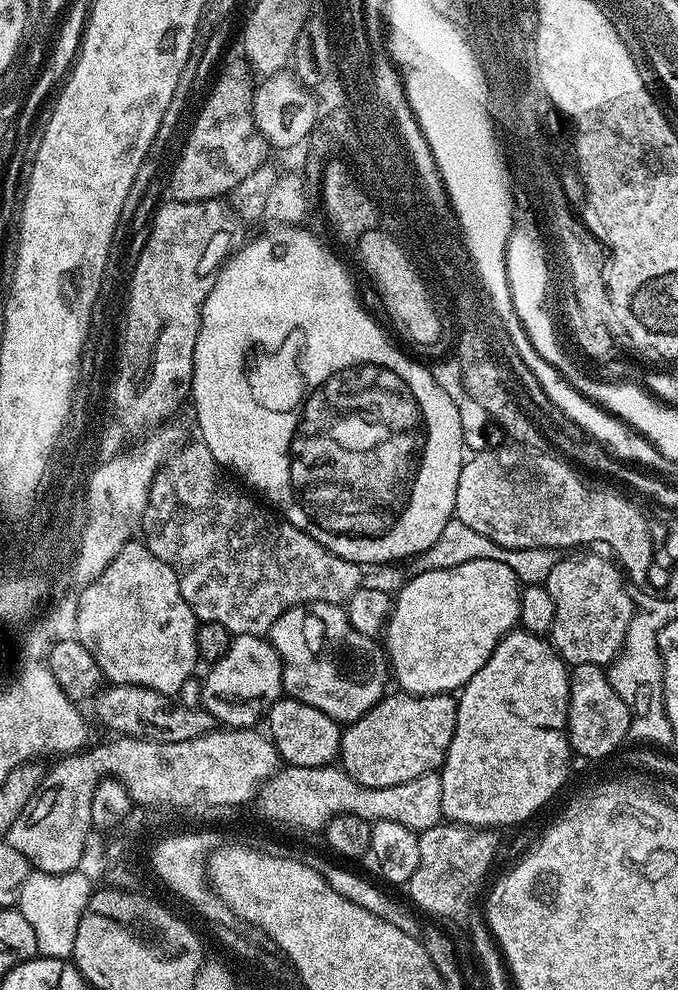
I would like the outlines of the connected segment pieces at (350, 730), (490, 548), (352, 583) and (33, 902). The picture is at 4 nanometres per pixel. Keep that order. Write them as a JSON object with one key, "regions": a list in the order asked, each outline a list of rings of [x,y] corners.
{"regions":[[[[397,691],[395,695],[385,695],[384,699],[377,702],[366,714],[362,714],[347,725],[340,737],[339,763],[344,771],[362,786],[371,788],[398,786],[398,782],[410,782],[418,778],[418,774],[435,772],[443,768],[444,759],[450,750],[456,725],[457,697],[452,694],[409,696],[402,691]]],[[[454,516],[446,524],[441,534],[439,534],[437,542],[434,542],[434,546],[420,553],[419,556],[411,561],[411,571],[414,574],[418,574],[436,569],[452,569],[454,566],[461,565],[465,562],[481,561],[482,558],[490,558],[491,561],[506,563],[506,565],[514,570],[515,576],[518,577],[520,582],[527,586],[530,584],[541,584],[547,581],[550,570],[556,565],[558,554],[555,550],[544,548],[504,549],[496,544],[496,542],[492,542],[490,538],[486,538],[486,536],[475,532],[475,530],[466,526],[462,520]]],[[[195,442],[186,448],[173,451],[169,455],[166,463],[156,473],[156,478],[152,483],[152,490],[148,495],[148,505],[142,517],[144,523],[143,543],[148,545],[148,549],[158,558],[162,558],[162,562],[166,562],[174,570],[174,574],[178,578],[178,590],[182,590],[182,598],[186,598],[186,602],[190,606],[190,610],[195,614],[197,621],[206,623],[216,622],[224,626],[232,636],[263,636],[267,637],[272,631],[274,622],[278,622],[278,618],[282,618],[282,614],[286,610],[290,610],[299,604],[315,604],[318,600],[325,600],[327,604],[343,605],[344,592],[348,592],[351,596],[354,590],[362,587],[360,580],[361,565],[350,562],[346,558],[342,558],[338,554],[334,554],[330,550],[326,550],[326,546],[322,546],[314,538],[310,538],[310,534],[306,534],[302,530],[298,530],[289,522],[289,520],[281,518],[279,515],[273,514],[263,503],[255,504],[247,491],[239,492],[230,481],[227,480],[225,469],[220,467],[214,454],[210,454],[210,450],[202,442]]],[[[33,871],[20,891],[18,911],[30,922],[36,939],[36,951],[41,956],[68,960],[74,950],[74,934],[94,891],[93,881],[80,871],[46,874]]]]}

